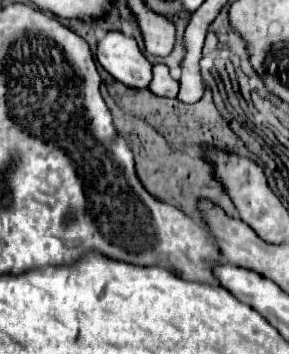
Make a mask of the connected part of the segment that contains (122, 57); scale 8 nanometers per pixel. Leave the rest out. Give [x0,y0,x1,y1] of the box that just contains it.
[97,31,151,89]

